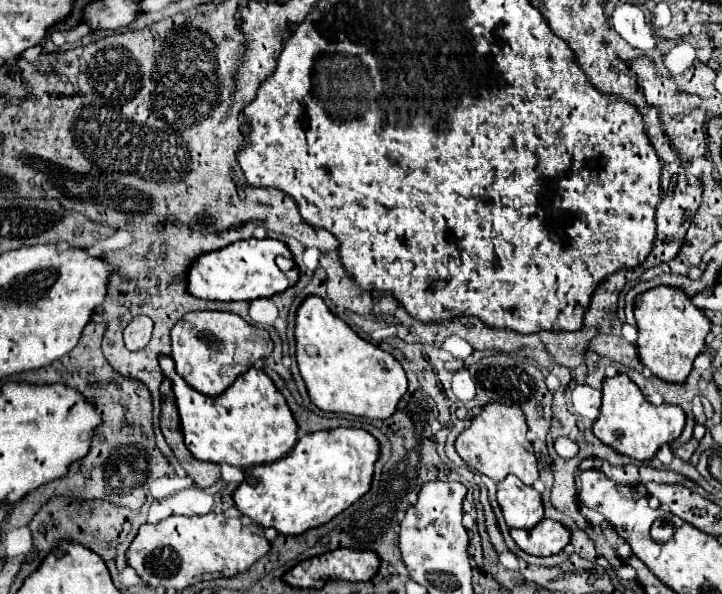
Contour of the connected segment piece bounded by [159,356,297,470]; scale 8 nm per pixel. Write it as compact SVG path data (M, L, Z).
M159 356L159 366L163 374L171 380L175 394L175 404L179 410L179 426L189 452L205 462L225 462L235 468L249 468L257 464L267 464L283 458L297 442L295 418L277 392L273 380L257 368L249 368L239 374L235 382L219 396L205 396L177 374L171 356Z

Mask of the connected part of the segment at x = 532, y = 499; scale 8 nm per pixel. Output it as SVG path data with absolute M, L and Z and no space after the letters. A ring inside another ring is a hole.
M513 474L497 484L497 502L509 528L529 530L543 518L541 494L533 486L525 486Z

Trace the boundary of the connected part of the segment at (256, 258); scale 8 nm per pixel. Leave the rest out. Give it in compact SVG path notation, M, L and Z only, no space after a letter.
M249 238L249 240L233 242L219 250L205 252L197 256L187 268L187 292L195 298L223 300L223 302L269 298L293 286L299 276L297 268L289 272L281 272L279 266L275 264L277 256L291 258L291 252L281 240L275 240L275 238L263 238L263 240Z

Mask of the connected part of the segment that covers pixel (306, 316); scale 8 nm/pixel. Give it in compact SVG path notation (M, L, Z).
M307 296L297 308L295 316L295 358L299 374L307 386L311 402L323 412L355 414L365 418L389 418L399 404L399 398L407 392L407 376L401 364L381 348L359 338L341 318L329 312L327 304L319 296Z

